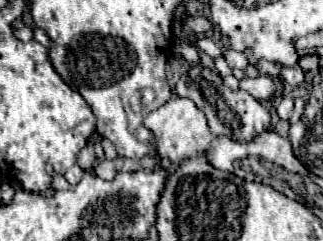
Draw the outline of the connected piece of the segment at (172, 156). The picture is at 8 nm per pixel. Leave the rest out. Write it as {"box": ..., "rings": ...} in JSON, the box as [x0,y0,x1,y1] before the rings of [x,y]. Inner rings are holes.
{"box":[135,98,215,170],"rings":[[[171,98],[167,104],[163,104],[161,108],[157,108],[155,112],[151,112],[145,118],[145,126],[155,134],[157,138],[157,158],[143,158],[139,162],[135,162],[135,170],[139,168],[153,168],[159,166],[163,160],[183,160],[183,158],[191,158],[197,154],[203,154],[205,150],[209,150],[211,142],[215,140],[213,132],[207,126],[207,118],[205,114],[195,106],[193,100],[189,98]]]}

